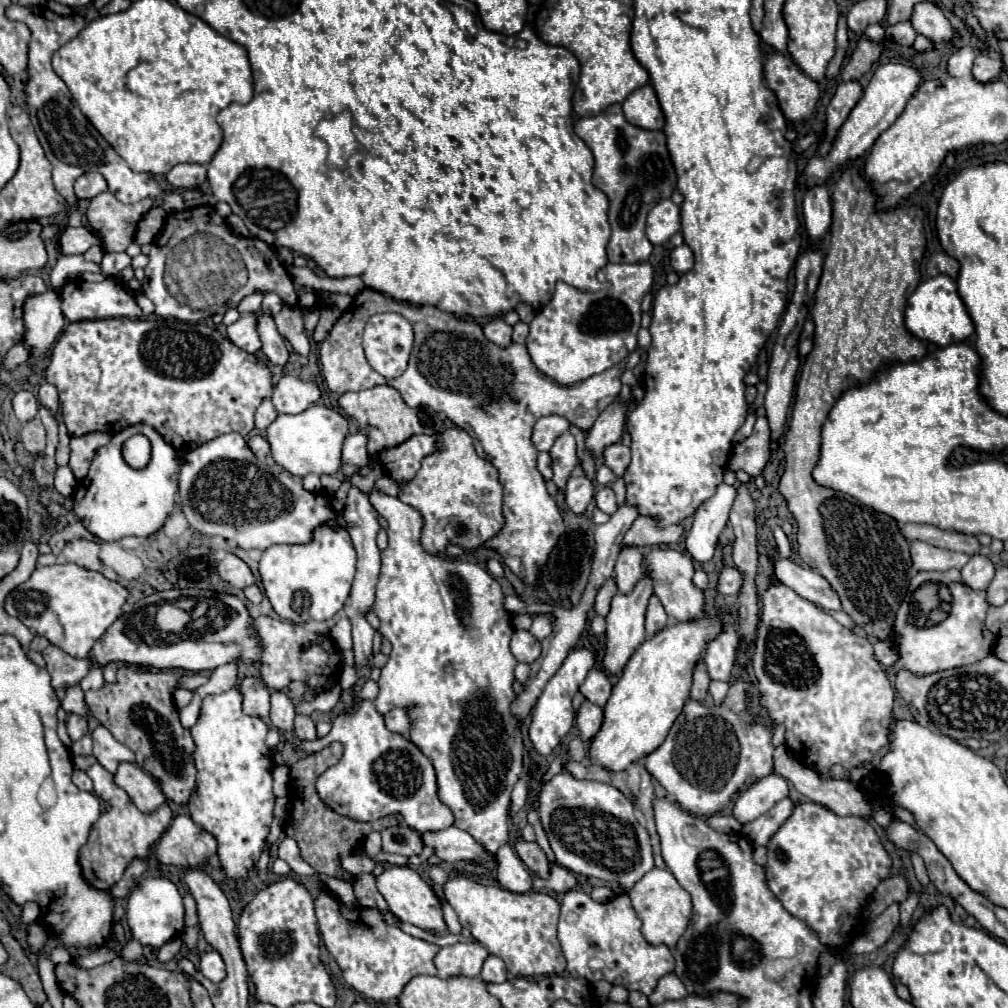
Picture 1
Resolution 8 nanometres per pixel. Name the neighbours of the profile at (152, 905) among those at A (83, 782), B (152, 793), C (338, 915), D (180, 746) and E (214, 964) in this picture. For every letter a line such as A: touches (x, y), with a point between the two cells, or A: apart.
A: apart
B: apart
C: apart
D: apart
E: apart

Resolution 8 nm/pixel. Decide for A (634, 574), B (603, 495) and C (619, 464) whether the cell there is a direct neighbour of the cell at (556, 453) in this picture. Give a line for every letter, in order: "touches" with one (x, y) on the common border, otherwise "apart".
A: apart
B: apart
C: apart

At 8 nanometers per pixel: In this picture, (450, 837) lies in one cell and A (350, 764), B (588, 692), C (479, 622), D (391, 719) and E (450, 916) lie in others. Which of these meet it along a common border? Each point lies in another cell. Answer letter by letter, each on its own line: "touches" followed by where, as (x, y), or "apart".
A: touches (437, 830)
B: apart
C: touches (474, 839)
D: apart
E: apart

